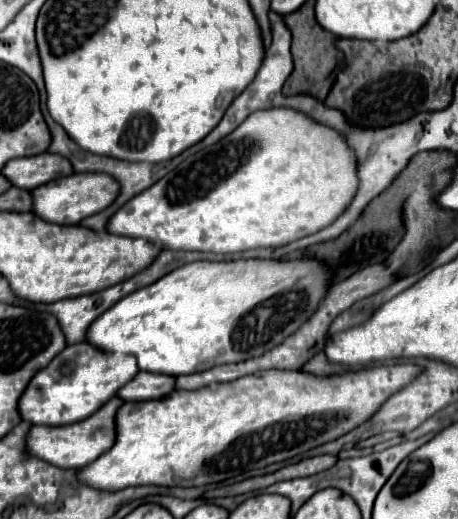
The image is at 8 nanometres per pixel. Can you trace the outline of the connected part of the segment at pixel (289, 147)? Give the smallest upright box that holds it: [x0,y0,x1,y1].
[107,108,357,254]

